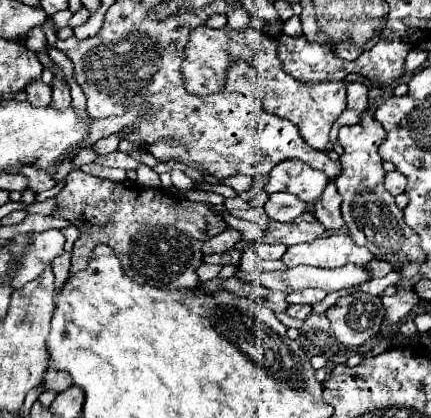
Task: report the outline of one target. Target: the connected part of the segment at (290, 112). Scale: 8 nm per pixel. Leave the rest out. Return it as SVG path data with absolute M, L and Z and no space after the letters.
M200 25L190 33L188 45L184 49L186 57L182 61L180 73L184 79L184 87L192 95L210 95L224 91L226 73L231 62L246 61L250 63L257 73L257 82L254 82L255 89L249 92L260 103L264 109L272 115L284 117L292 121L302 139L312 149L324 149L328 145L328 133L334 125L334 121L342 115L346 109L346 87L342 81L322 81L322 83L302 83L296 81L292 75L288 75L282 69L282 61L276 53L276 37L266 35L264 31L258 31L254 27L246 27L244 31L234 31L230 27L212 29L208 25Z

